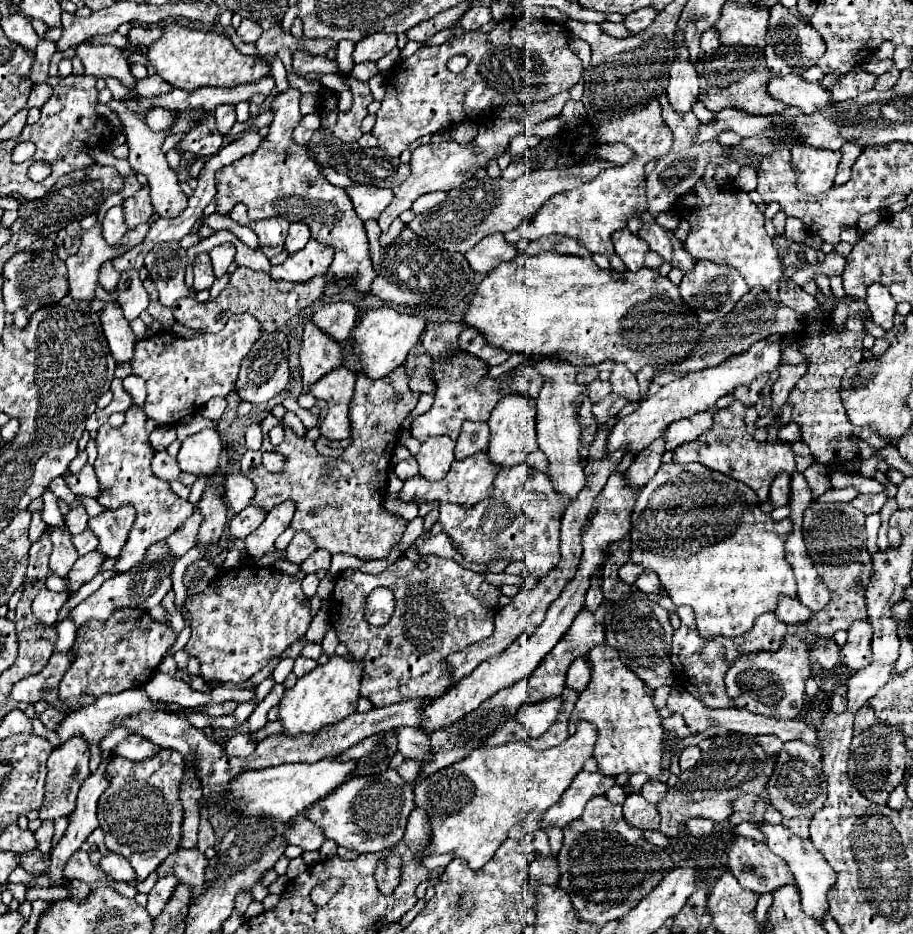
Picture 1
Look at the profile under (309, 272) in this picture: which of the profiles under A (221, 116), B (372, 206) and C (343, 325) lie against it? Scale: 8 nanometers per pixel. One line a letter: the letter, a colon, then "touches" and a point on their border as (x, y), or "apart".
A: apart
B: apart
C: apart

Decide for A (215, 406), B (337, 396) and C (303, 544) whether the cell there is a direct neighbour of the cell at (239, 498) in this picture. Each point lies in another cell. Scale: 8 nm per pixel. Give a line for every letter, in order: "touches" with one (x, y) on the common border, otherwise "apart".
A: apart
B: apart
C: apart

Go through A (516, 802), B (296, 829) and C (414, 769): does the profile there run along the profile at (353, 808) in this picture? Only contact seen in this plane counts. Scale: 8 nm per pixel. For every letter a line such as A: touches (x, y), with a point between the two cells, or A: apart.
A: touches (413, 796)
B: touches (316, 824)
C: touches (403, 778)

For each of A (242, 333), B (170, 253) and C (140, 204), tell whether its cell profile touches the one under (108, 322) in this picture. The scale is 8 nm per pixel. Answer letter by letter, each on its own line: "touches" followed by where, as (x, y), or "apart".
A: touches (134, 350)
B: apart
C: apart

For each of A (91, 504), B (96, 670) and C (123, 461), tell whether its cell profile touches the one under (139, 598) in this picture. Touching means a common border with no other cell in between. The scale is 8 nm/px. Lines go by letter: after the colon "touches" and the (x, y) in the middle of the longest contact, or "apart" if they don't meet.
A: apart
B: touches (111, 614)
C: touches (143, 556)

